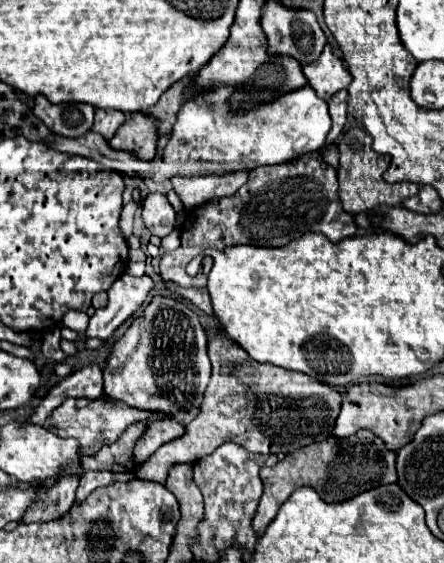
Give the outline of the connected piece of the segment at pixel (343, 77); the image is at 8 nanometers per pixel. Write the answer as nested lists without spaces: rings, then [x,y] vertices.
[[[326,44],[322,54],[318,56],[318,60],[306,64],[302,68],[302,72],[306,74],[310,86],[316,90],[316,94],[324,100],[332,98],[338,90],[348,88],[352,82],[352,74],[346,70],[344,62],[334,54],[330,44]]]

